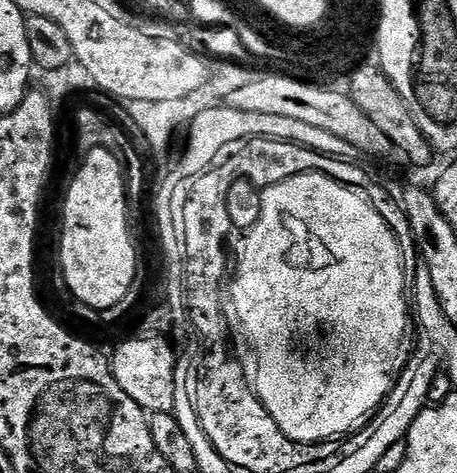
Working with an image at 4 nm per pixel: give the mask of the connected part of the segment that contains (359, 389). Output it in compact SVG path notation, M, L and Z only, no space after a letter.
M301 172L300 174L291 173L291 176L282 177L281 180L272 179L271 181L267 181L266 193L266 196L256 198L256 211L252 214L252 220L254 222L248 225L238 237L236 237L237 235L233 237L233 240L235 239L234 256L232 252L232 276L234 272L234 281L231 284L229 281L228 284L228 304L232 309L233 319L236 321L237 335L239 332L242 335L243 342L246 343L246 357L243 355L240 360L240 368L244 373L245 383L248 385L249 391L255 392L258 395L260 403L268 410L268 414L272 414L276 426L280 426L280 430L288 439L294 440L298 444L314 444L349 437L351 434L358 432L363 421L378 412L383 405L383 401L389 395L391 388L395 385L396 377L400 372L400 362L398 364L398 359L402 356L402 343L406 340L406 316L400 310L406 304L406 272L402 269L402 263L404 263L402 251L396 242L396 234L392 234L388 222L384 222L384 218L380 218L380 214L373 208L368 190L360 190L356 186L349 185L348 182L340 182L334 178L328 178L328 174Z

